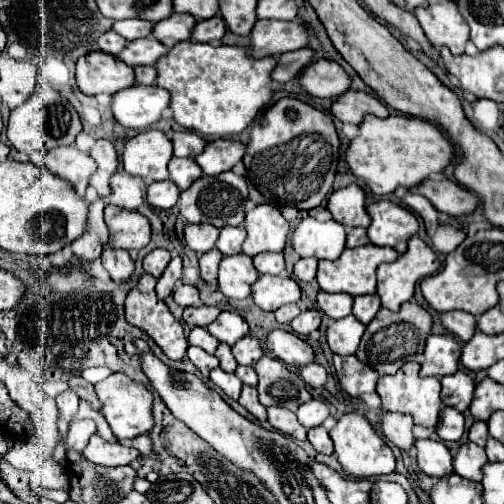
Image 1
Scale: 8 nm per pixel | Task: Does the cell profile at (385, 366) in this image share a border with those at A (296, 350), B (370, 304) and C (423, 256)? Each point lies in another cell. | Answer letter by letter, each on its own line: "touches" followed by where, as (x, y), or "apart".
A: apart
B: touches (373, 316)
C: touches (399, 306)

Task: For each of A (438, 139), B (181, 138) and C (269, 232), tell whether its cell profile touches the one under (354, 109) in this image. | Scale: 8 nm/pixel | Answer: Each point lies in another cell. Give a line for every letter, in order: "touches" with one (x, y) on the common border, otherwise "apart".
A: touches (373, 115)
B: apart
C: apart

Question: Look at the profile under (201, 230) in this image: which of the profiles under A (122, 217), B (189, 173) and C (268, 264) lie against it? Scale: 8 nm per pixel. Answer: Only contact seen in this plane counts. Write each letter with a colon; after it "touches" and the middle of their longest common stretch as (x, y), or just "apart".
A: apart
B: apart
C: apart

